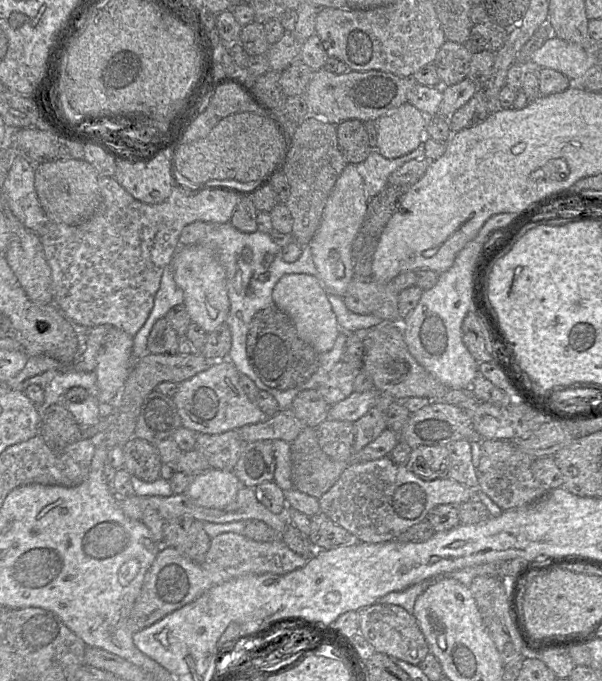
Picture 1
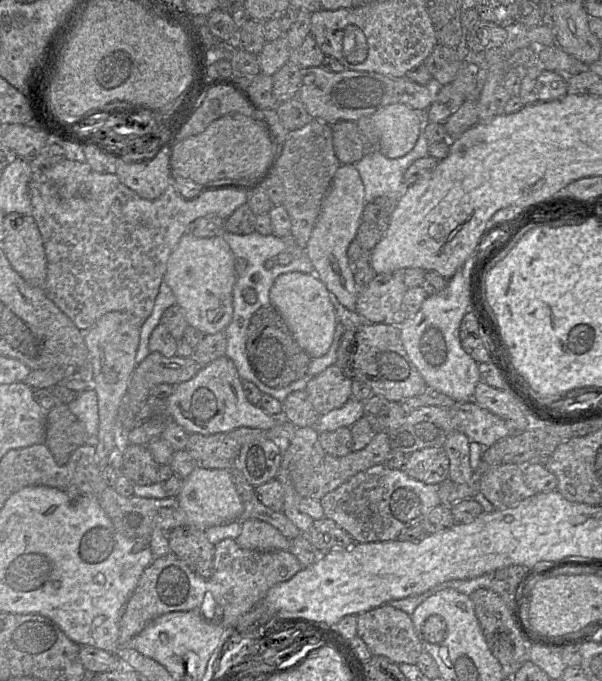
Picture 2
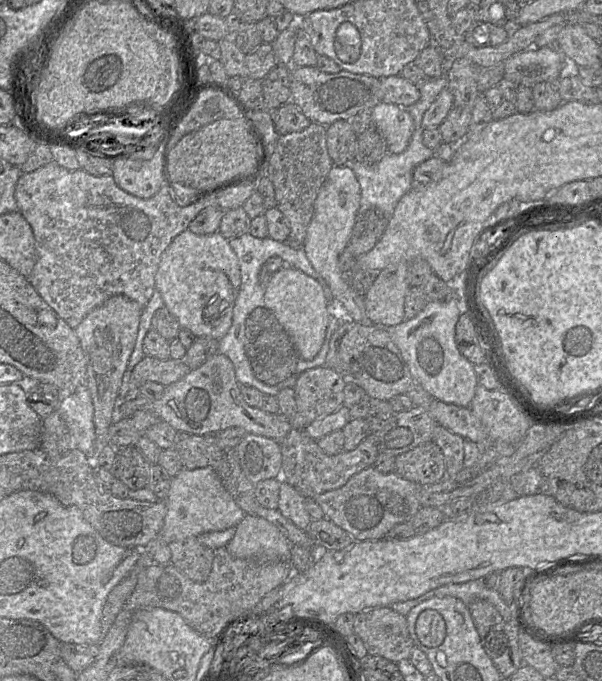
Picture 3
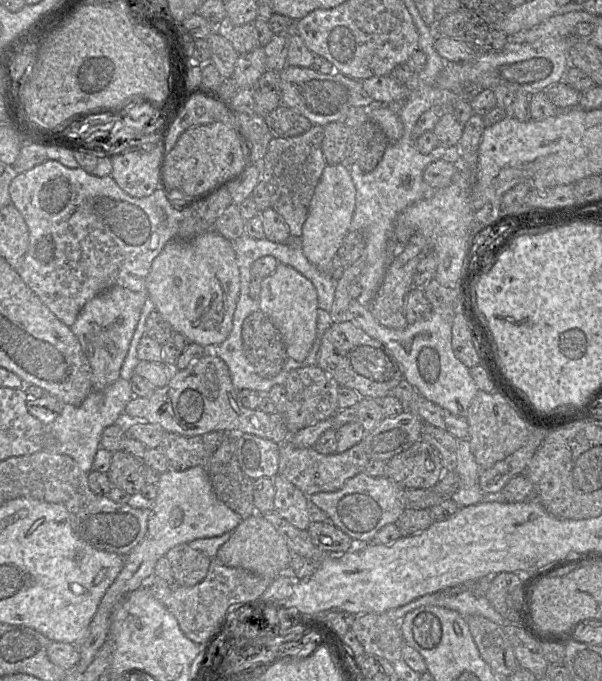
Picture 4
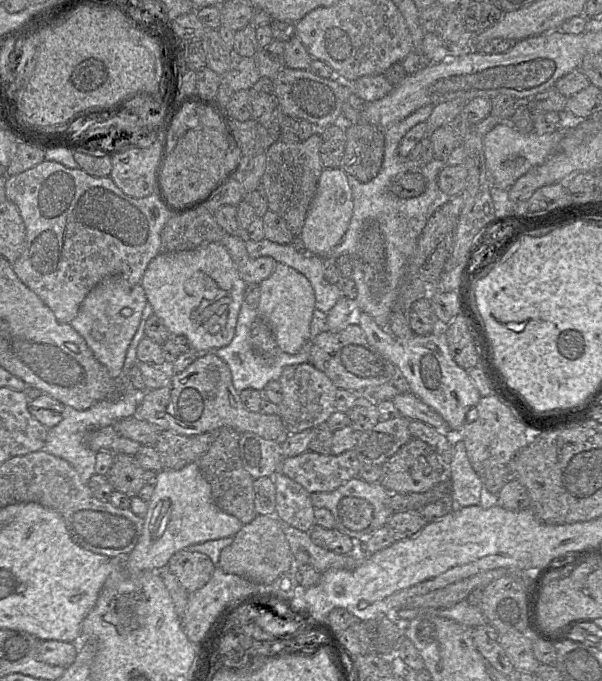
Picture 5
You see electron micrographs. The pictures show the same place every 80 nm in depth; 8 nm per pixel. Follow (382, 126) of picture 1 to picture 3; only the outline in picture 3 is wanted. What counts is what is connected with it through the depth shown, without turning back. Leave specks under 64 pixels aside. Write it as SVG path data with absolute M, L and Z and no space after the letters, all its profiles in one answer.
M379 102L371 109L371 121L383 135L387 150L392 154L402 153L415 131L412 116L396 104Z

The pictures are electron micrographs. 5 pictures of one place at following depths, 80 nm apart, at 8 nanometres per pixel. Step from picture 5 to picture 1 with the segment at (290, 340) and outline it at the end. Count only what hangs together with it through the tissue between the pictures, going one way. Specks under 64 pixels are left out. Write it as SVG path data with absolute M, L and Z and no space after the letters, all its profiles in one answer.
M287 274L280 278L272 291L274 305L288 315L299 337L319 354L330 351L340 333L340 327L327 291L318 278L307 274Z

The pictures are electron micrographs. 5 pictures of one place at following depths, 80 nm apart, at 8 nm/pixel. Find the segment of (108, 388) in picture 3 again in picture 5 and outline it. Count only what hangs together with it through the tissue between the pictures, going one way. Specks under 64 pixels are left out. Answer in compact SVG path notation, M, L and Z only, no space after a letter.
M112 275L101 280L90 290L81 302L76 317L70 322L112 378L123 374L122 367L127 349L138 329L147 303L141 284L131 284L122 275Z

